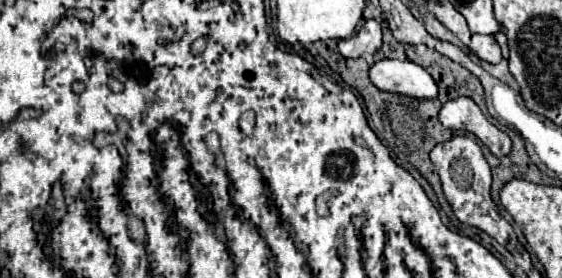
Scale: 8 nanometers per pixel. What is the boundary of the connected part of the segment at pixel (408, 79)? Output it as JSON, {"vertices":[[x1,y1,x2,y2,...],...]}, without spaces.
{"vertices":[[379,60,369,70,371,82,383,90,419,100,435,100,439,88,429,72,405,60]]}

